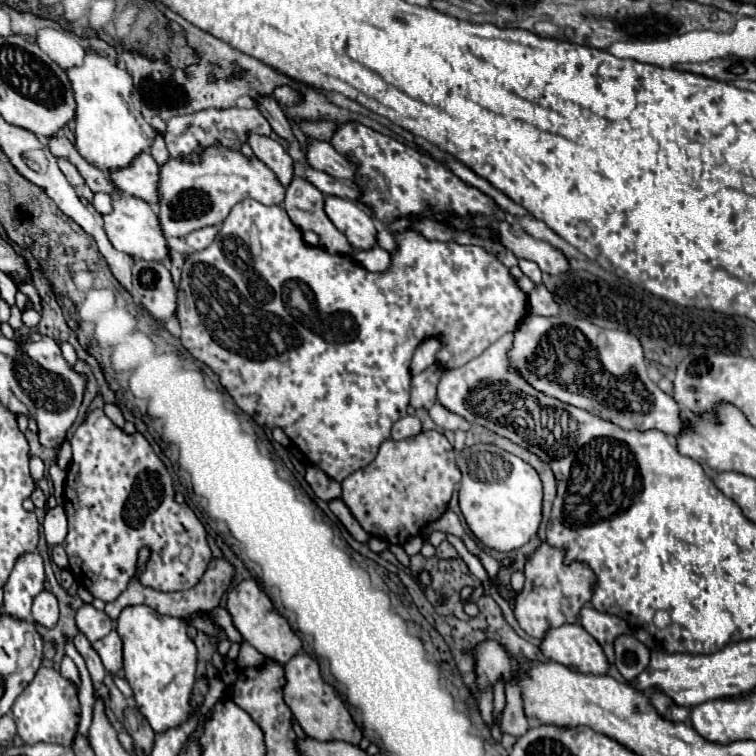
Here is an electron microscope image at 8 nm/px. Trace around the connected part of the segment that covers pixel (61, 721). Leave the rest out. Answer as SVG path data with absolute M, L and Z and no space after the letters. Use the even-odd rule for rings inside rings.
M42 666L36 672L36 678L16 698L12 706L12 716L18 726L18 736L24 740L24 744L32 746L38 742L50 742L60 746L72 746L80 716L78 688L52 666Z

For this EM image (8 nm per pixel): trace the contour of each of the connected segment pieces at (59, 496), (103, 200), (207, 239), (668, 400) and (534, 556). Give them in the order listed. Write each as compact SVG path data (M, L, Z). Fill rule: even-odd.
M57 464L49 468L49 478L53 483L53 495L56 501L60 503L64 499L64 483L66 480L66 472L61 470Z
M104 192L94 194L94 202L92 202L92 206L94 206L100 214L108 214L108 212L112 210L112 198L110 198L108 194L104 194Z
M206 226L206 228L198 228L194 232L190 232L186 236L186 244L192 248L192 250L204 250L212 244L212 240L216 238L220 226Z
M530 316L526 318L518 330L514 332L514 344L508 350L510 366L528 382L534 390L552 396L564 404L588 410L590 414L612 422L624 430L660 430L668 436L680 436L682 430L688 426L680 416L680 406L674 402L672 396L664 394L646 372L644 352L636 336L618 330L604 330L588 320L574 320L570 316Z
M546 540L526 558L524 574L526 582L522 592L516 596L514 616L520 628L530 636L542 640L548 630L564 626L564 624L578 624L580 610L590 604L590 598L596 588L596 574L588 568L586 562L564 562L566 548L550 546Z

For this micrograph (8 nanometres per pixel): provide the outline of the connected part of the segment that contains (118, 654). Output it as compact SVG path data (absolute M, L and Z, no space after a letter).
M112 630L108 636L92 644L96 652L102 658L102 664L106 666L108 672L118 672L122 668L122 640L116 630Z

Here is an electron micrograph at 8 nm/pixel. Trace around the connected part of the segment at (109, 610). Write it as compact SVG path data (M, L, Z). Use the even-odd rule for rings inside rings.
M212 558L212 562L208 564L204 576L200 578L200 582L190 588L190 590L184 590L184 592L160 592L160 590L154 590L154 588L148 588L148 586L142 586L138 580L132 580L126 588L126 592L122 592L122 596L118 596L114 602L108 602L104 612L116 620L120 616L120 612L126 608L126 606L136 606L136 604L146 604L150 606L152 610L156 610L158 614L166 614L166 616L174 616L174 618L182 618L182 620L188 620L192 614L210 614L214 608L220 606L220 600L224 596L224 592L228 590L228 586L232 584L234 580L234 566L226 560L226 558Z

